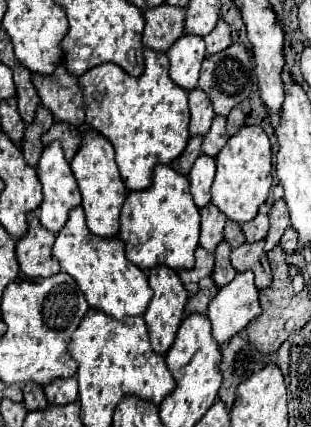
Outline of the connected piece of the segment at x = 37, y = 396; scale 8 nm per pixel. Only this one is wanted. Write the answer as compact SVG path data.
M25 383L23 385L23 403L29 411L39 411L39 409L45 409L49 403L45 399L45 393L43 393L43 387L39 387L37 383Z

